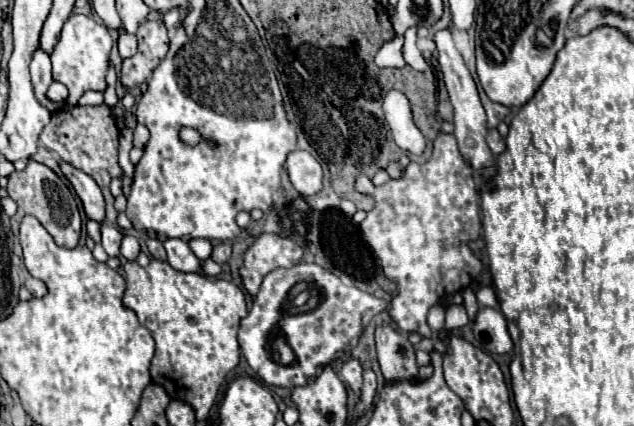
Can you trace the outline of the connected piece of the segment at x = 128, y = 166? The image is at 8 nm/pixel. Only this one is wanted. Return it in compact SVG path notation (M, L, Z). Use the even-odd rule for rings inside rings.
M123 128L121 130L121 140L119 140L119 166L123 168L123 176L131 178L133 176L133 164L129 162L129 150L133 148L133 128Z

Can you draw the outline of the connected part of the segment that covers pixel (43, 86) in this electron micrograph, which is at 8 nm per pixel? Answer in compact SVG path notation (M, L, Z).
M37 48L31 56L31 80L33 80L33 88L35 88L35 96L37 100L51 112L55 112L57 108L61 108L59 104L51 102L45 92L49 88L49 84L53 82L51 78L51 60L49 60L49 54L43 52L41 48Z

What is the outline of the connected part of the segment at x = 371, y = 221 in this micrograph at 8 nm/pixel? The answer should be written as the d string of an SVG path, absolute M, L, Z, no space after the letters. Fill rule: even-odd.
M439 134L435 140L433 156L425 164L409 164L397 180L389 180L381 186L375 186L371 178L357 176L355 188L361 194L367 194L375 200L367 218L359 224L365 242L371 246L375 256L381 262L383 274L395 284L397 294L389 300L389 316L403 332L417 332L421 338L431 338L433 332L427 324L427 312L435 304L443 304L443 300L467 286L471 280L477 280L481 274L481 260L467 248L469 240L479 238L481 234L481 210L473 180L473 170L463 160L457 140L453 134Z

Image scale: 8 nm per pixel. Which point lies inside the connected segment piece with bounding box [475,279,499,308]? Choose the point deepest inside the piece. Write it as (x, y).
(485, 295)

